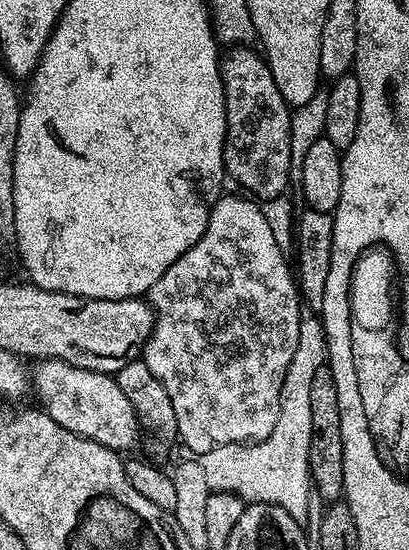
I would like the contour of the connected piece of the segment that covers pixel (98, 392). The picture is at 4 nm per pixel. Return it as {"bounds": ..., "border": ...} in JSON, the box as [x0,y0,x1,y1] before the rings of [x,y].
{"bounds":[31,359,139,453],"border":[[[38,359],[31,367],[31,391],[37,394],[40,406],[63,429],[87,437],[118,453],[137,443],[139,420],[131,401],[119,389],[116,378],[104,371],[79,369],[67,361]]]}

